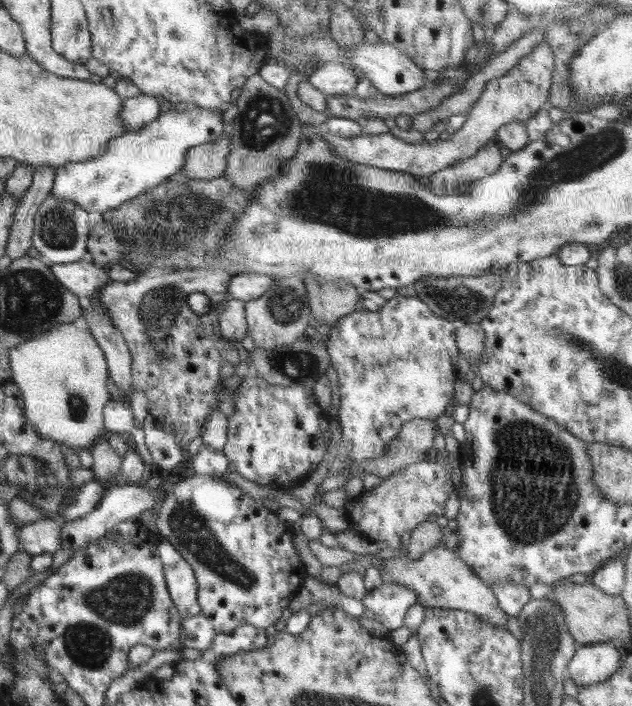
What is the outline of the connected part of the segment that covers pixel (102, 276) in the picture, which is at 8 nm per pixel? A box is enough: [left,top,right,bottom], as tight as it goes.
[48,258,112,298]

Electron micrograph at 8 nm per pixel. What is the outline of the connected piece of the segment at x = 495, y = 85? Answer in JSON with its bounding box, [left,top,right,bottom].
[322,43,554,178]

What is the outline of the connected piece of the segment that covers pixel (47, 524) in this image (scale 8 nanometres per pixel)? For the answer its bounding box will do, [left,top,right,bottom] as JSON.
[20,512,63,556]

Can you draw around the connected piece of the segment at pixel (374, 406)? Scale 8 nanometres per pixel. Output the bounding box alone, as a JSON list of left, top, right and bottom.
[325,295,461,464]

